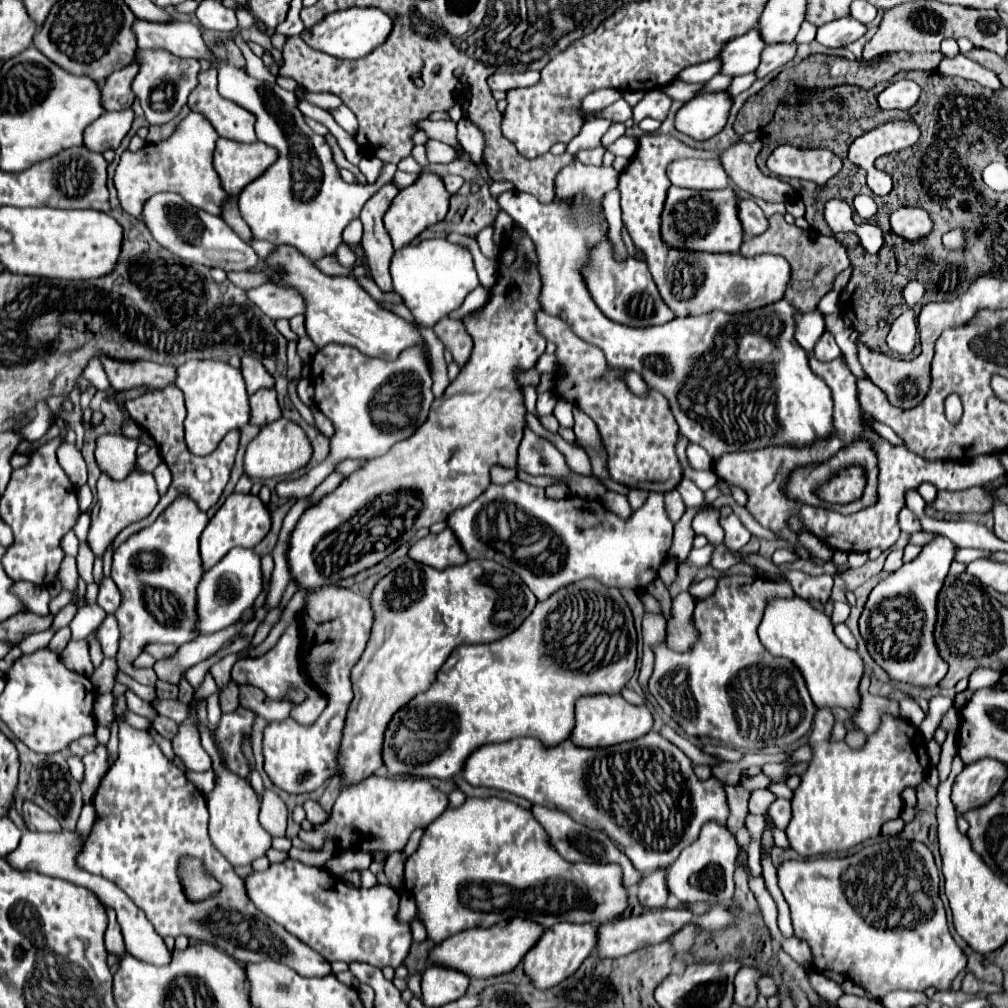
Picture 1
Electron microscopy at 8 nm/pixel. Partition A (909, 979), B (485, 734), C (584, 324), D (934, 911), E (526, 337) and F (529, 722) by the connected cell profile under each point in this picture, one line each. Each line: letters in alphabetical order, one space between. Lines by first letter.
A D
B F
C
E

